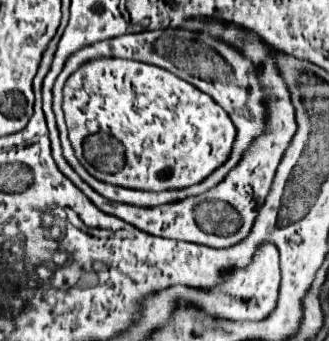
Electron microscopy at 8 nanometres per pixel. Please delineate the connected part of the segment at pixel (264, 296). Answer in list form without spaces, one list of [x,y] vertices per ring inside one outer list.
[[[260,245],[248,269],[238,269],[236,273],[230,273],[220,293],[200,293],[200,297],[202,295],[206,297],[204,311],[222,321],[262,321],[274,311],[278,303],[278,287],[280,287],[278,249],[274,245]]]

